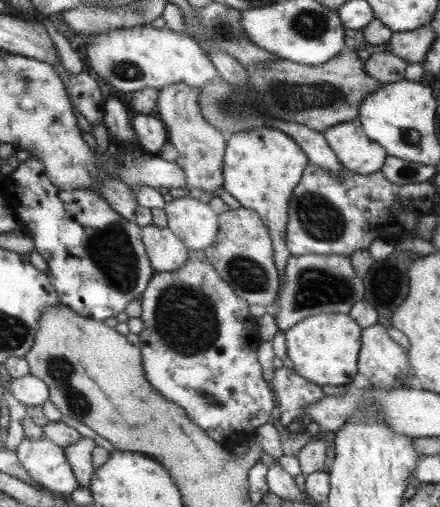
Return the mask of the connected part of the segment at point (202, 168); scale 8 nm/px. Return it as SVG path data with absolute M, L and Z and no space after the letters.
M177 82L158 91L154 114L162 121L168 133L168 143L176 150L174 163L185 175L186 189L201 189L211 197L223 190L222 159L225 137L218 129L200 117L196 102L198 91Z

